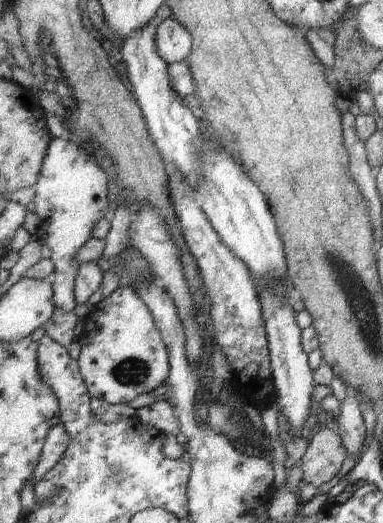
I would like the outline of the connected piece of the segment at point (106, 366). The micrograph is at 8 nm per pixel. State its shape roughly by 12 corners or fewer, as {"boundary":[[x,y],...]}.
{"boundary":[[120,284],[78,339],[91,397],[126,404],[171,372],[149,305]]}

